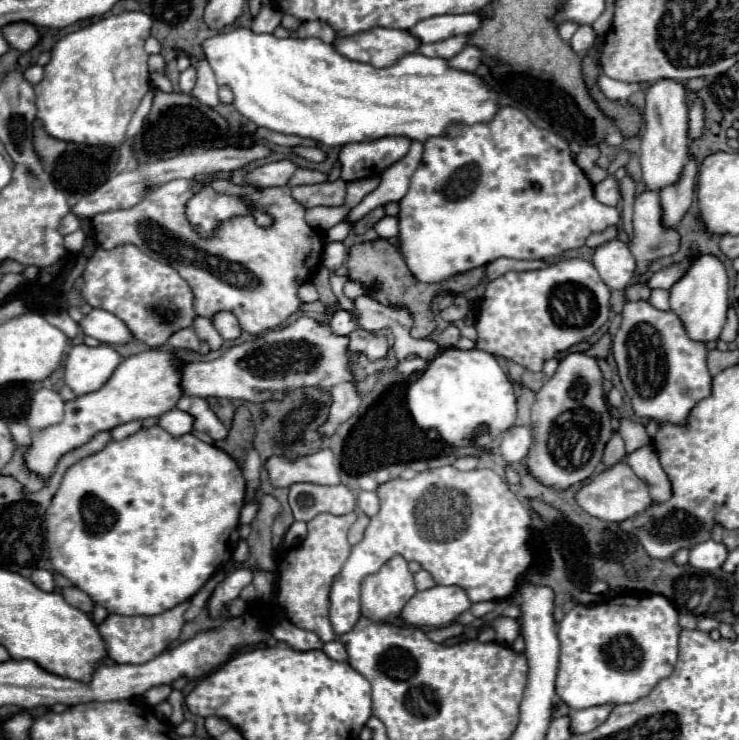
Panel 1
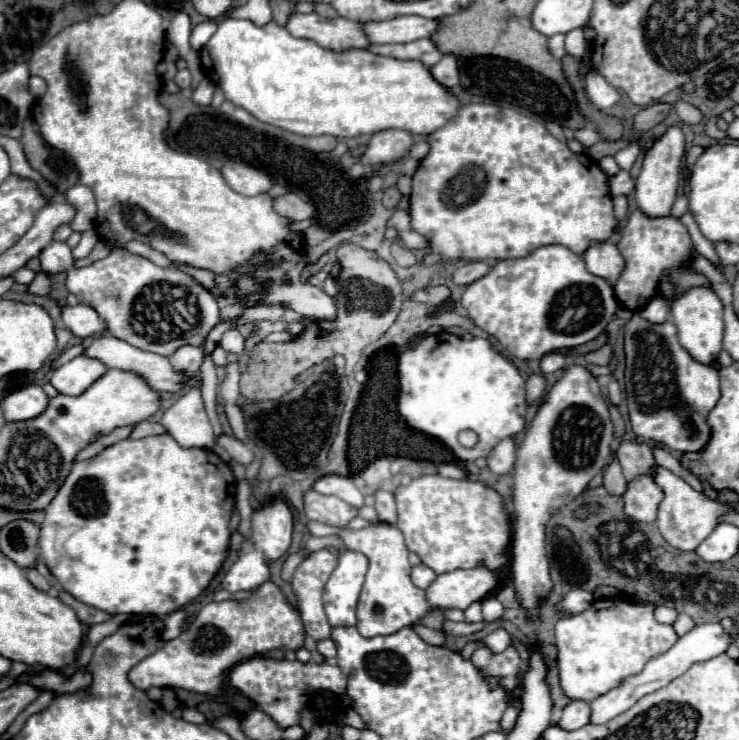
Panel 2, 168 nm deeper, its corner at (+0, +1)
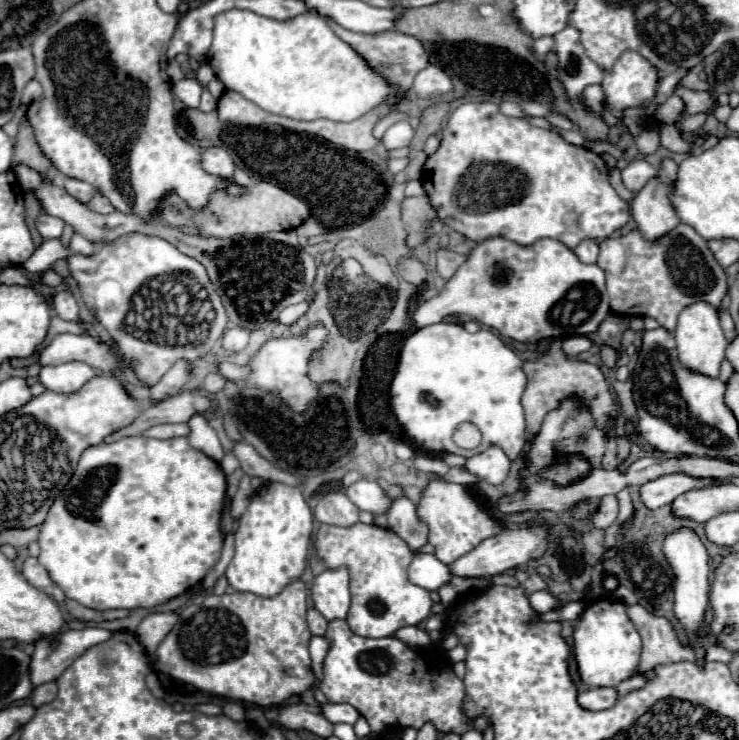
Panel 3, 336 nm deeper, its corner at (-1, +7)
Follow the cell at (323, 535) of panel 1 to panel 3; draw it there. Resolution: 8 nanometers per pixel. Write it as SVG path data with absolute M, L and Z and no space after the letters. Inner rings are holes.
M311 608L311 610L307 610L307 624L309 624L309 630L311 630L313 636L323 636L325 626L329 622L323 618L323 614L317 608Z

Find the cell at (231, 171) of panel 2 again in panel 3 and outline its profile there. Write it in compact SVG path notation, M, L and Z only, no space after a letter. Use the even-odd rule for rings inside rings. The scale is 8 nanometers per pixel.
M207 148L203 152L203 168L221 178L233 178L237 164L227 154L225 148Z

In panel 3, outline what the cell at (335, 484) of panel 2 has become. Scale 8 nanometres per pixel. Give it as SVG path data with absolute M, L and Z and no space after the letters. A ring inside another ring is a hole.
M359 480L351 484L349 488L343 488L343 492L349 496L353 504L357 504L361 510L367 512L385 512L391 504L391 498L383 494L383 488L373 480Z

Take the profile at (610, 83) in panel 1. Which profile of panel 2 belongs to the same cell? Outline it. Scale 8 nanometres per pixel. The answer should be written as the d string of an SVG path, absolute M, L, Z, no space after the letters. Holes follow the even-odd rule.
M598 72L586 74L586 96L600 112L606 112L608 108L612 108L620 98L616 88L612 88Z

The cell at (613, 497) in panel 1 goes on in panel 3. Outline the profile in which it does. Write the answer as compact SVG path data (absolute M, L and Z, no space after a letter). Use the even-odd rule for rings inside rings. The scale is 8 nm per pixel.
M665 474L661 478L655 478L651 482L645 482L639 488L639 496L645 508L657 510L665 504L671 504L679 494L691 490L709 486L707 478L691 478L687 474Z

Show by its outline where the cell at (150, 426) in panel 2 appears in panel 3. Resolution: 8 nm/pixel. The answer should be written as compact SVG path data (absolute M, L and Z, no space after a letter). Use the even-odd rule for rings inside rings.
M157 424L149 430L145 430L145 436L149 438L173 438L173 436L187 436L189 428L187 424Z

